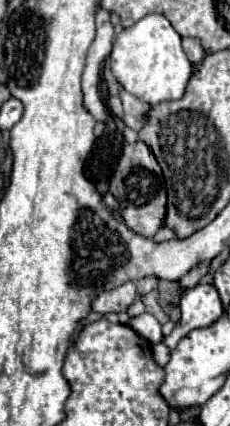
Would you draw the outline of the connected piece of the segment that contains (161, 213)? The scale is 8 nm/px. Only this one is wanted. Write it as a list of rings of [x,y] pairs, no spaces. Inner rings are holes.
[[[136,141],[124,147],[118,167],[110,179],[110,193],[118,199],[122,219],[128,225],[128,229],[132,229],[134,233],[150,239],[164,225],[166,219],[164,177],[154,153],[150,153],[150,147],[144,141]]]

